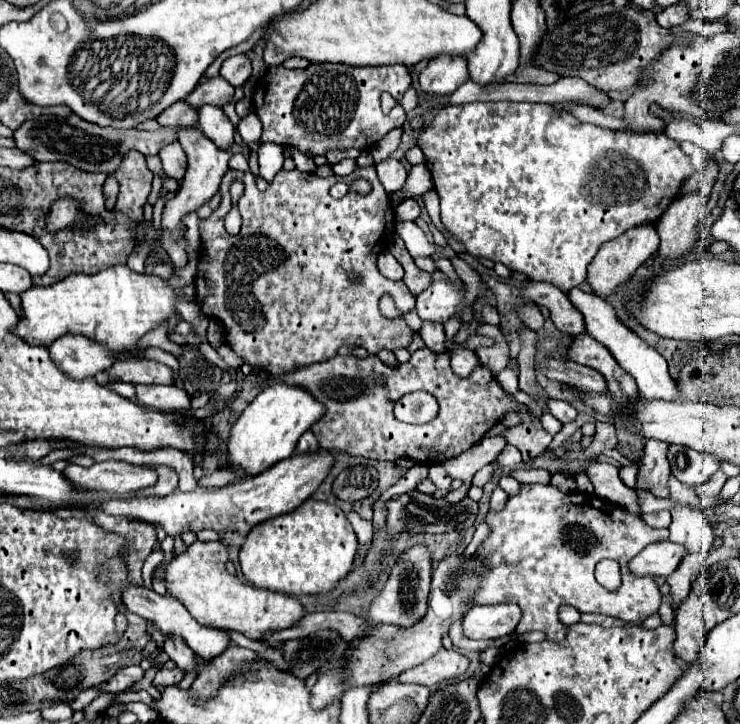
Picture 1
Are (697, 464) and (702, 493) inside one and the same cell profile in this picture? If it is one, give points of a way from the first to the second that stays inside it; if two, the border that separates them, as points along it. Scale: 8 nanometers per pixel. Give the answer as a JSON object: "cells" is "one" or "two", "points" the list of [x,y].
{"cells":"two","points":[[692,487],[702,485],[703,483],[706,483],[708,481]]}

